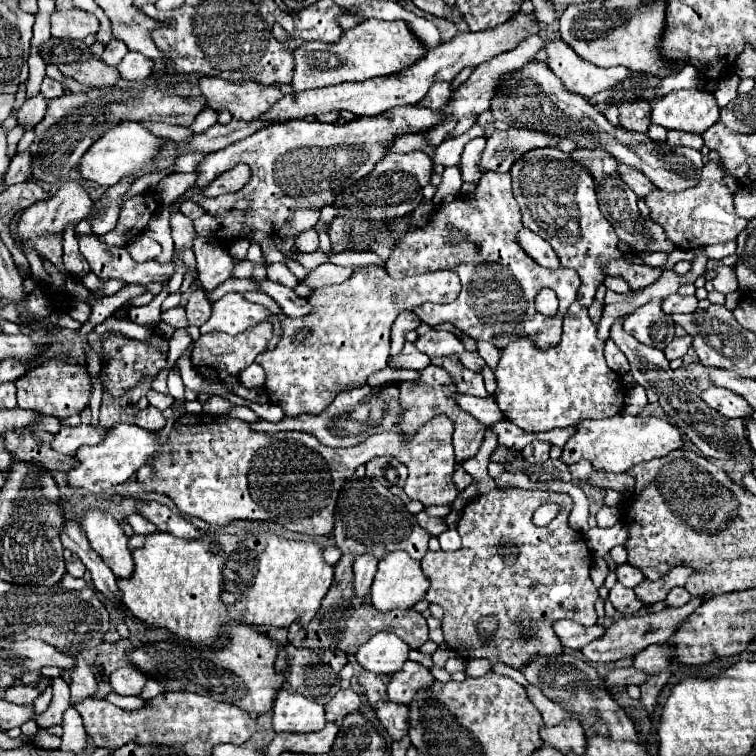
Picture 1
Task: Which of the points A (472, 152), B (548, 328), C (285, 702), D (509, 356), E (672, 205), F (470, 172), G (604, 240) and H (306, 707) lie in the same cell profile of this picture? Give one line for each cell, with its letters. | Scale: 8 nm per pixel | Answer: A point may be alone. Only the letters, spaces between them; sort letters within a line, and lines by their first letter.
A F
B
C H
D
E
G

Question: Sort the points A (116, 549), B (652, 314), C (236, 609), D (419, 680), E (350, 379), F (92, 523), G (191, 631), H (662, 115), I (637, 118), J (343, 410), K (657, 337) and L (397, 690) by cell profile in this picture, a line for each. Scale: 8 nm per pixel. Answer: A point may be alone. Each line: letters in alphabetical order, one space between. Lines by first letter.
A F
B K
C G
D L
E
H
I
J

